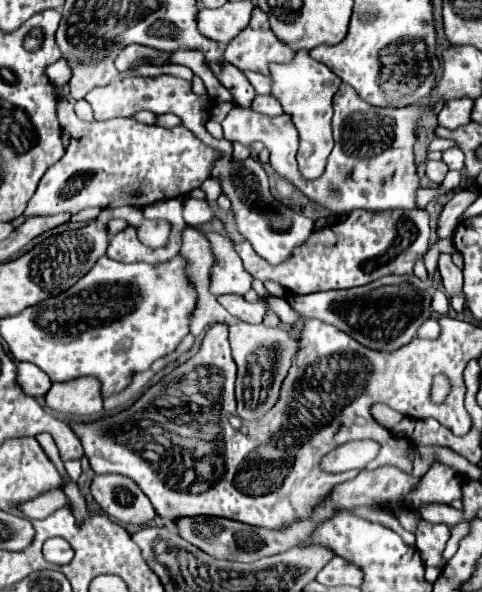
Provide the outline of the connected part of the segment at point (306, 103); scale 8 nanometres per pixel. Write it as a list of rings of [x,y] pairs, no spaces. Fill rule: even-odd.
[[[299,50],[291,62],[285,64],[269,64],[269,78],[271,78],[271,96],[279,100],[283,106],[285,114],[291,116],[299,138],[301,146],[297,152],[297,162],[299,162],[299,172],[305,178],[319,178],[325,170],[325,164],[329,154],[333,150],[333,135],[331,128],[331,100],[341,84],[341,80],[331,72],[329,66],[313,60],[309,52]]]

